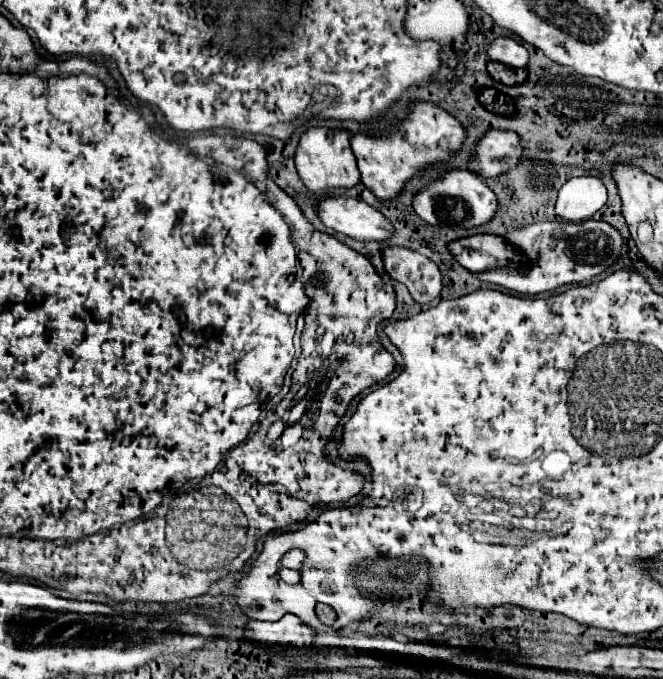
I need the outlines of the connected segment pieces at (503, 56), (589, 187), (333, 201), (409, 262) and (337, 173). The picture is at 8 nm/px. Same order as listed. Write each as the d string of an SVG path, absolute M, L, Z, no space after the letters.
M498 37L490 43L488 55L492 61L510 65L510 67L526 67L528 51L524 45L514 41L512 37Z
M576 177L562 185L556 201L556 215L564 221L590 219L598 205L606 201L606 187L596 177Z
M346 193L322 199L316 211L326 227L358 241L384 241L394 233L392 223L382 213Z
M386 247L382 251L386 273L408 287L416 303L432 303L442 291L442 275L434 261L408 249Z
M310 127L300 135L296 147L296 169L304 185L312 191L326 189L352 189L360 181L360 173L356 167L356 157L350 149L350 133L346 129L326 129L326 127Z

